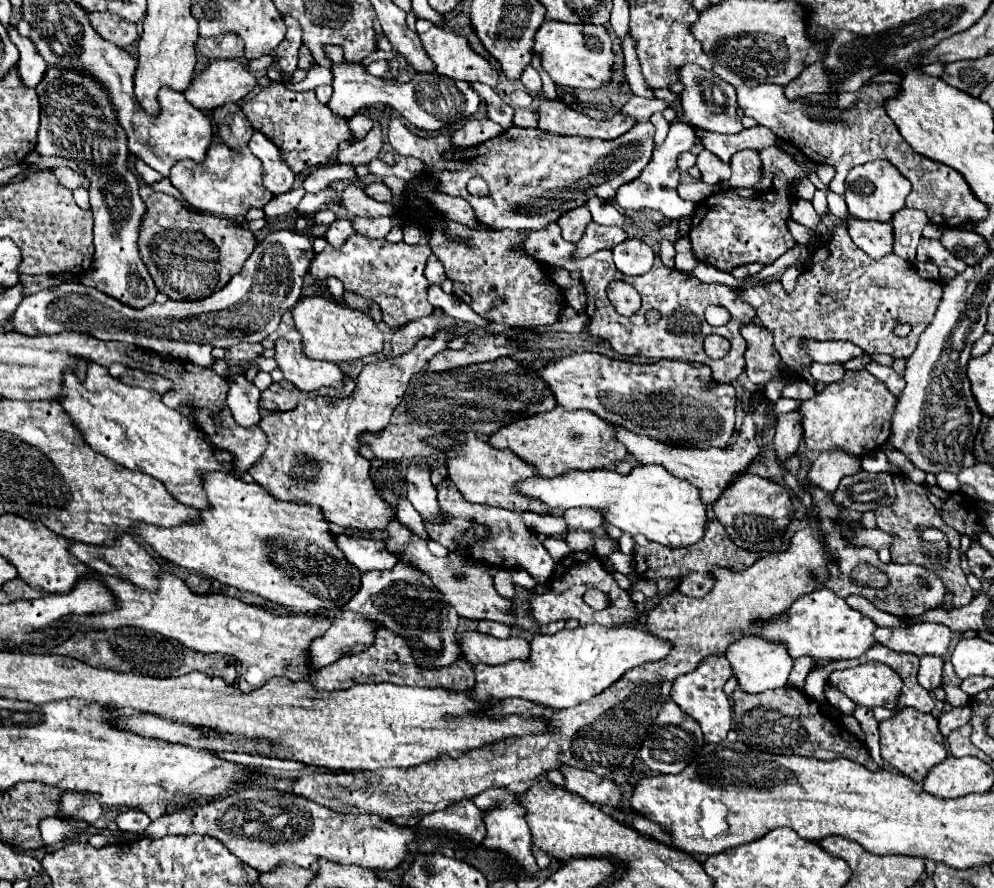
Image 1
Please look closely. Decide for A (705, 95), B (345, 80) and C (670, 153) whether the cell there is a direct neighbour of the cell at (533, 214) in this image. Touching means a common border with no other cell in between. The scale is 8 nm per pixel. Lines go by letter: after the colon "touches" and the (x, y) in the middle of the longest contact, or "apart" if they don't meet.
A: apart
B: touches (404, 121)
C: touches (639, 174)

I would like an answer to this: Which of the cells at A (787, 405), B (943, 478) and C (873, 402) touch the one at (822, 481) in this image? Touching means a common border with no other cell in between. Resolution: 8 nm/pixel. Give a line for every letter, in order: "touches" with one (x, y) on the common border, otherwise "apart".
A: apart
B: apart
C: touches (839, 449)

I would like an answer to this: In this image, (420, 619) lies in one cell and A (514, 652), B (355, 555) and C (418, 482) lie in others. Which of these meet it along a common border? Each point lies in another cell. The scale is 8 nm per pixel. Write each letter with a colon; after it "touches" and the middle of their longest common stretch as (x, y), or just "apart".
A: touches (458, 645)
B: touches (380, 570)
C: apart

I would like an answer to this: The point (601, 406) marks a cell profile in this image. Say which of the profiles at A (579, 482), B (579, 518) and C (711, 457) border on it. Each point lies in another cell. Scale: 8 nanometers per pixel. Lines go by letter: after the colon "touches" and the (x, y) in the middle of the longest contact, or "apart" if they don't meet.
A: apart
B: apart
C: touches (671, 443)

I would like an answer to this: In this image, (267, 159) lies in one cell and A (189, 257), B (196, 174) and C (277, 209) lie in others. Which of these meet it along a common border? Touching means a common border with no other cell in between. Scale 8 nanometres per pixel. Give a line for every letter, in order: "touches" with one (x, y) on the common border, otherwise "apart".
A: apart
B: touches (262, 170)
C: touches (283, 193)

